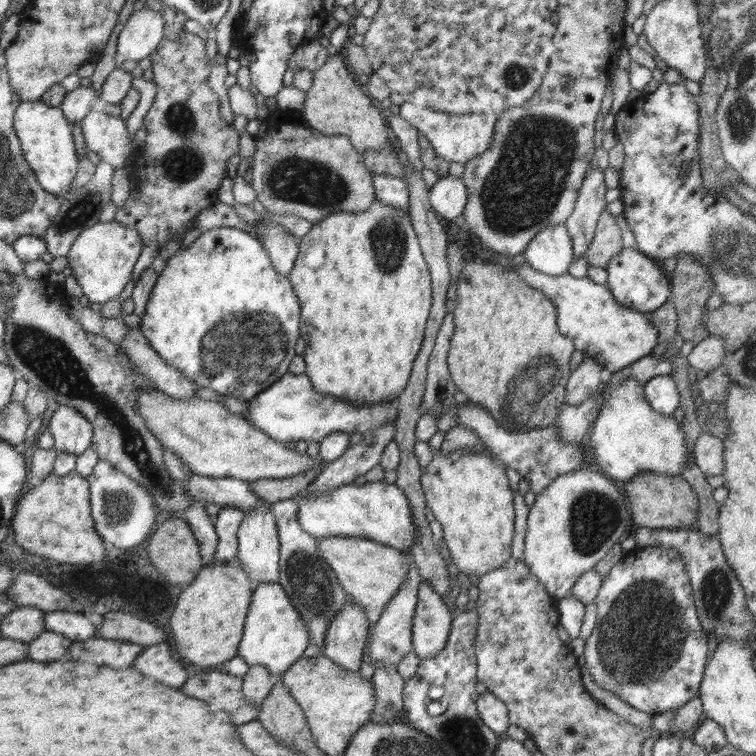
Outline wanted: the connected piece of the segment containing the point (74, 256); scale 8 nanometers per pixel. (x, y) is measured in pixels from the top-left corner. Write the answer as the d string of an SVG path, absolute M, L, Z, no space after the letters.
M99 221L94 226L80 232L76 237L74 244L70 247L67 254L68 265L72 269L72 276L82 287L83 296L87 296L90 303L104 304L109 300L116 299L120 296L120 292L124 290L124 286L131 280L134 270L134 264L140 256L143 249L141 236L133 228L121 225L119 222L101 222Z

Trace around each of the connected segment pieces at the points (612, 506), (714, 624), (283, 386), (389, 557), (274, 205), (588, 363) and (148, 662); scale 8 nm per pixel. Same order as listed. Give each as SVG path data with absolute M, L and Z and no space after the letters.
M578 468L557 476L542 492L536 494L528 513L523 562L556 601L568 597L580 575L594 569L611 552L616 542L620 542L630 514L626 510L624 495L618 490L621 490L620 485L606 474Z
M637 527L635 529L636 548L661 547L672 548L682 557L687 572L694 604L707 634L716 634L719 642L728 637L733 641L744 641L755 645L754 621L748 610L744 589L740 585L734 570L728 565L720 540L717 536L704 535L694 528L662 529Z
M305 372L299 375L283 374L274 384L258 392L249 403L248 416L244 418L281 443L292 440L320 442L325 436L335 432L363 434L381 424L395 422L399 415L395 400L380 401L373 405L357 405L316 392Z
M323 537L316 538L318 550L324 560L335 572L338 583L344 592L350 595L359 606L363 606L363 611L367 616L368 636L364 642L364 652L359 673L364 679L371 680L375 665L371 662L368 653L370 645L370 631L376 625L384 607L391 602L392 597L400 591L402 583L406 581L409 571L409 564L402 551L398 551L389 545L379 544L370 539L360 537Z
M275 113L270 114L269 118L262 122L261 133L256 137L257 151L250 163L252 189L267 212L292 214L315 223L337 212L362 212L371 206L376 200L372 175L365 167L363 153L359 153L352 146L347 136L326 136L312 130L312 127L302 126L300 122L274 122L274 115Z
M587 354L576 370L571 372L565 388L565 402L568 405L583 403L592 395L598 394L602 383L602 369L597 360Z
M168 642L143 647L142 654L138 655L134 666L144 676L152 676L172 688L182 688L189 679L186 669L172 658Z

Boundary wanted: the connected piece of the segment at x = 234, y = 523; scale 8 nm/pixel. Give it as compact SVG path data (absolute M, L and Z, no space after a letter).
M226 506L219 510L218 520L215 524L218 534L218 546L216 546L216 554L214 554L216 566L228 564L230 560L236 559L238 530L244 520L243 513L240 509Z

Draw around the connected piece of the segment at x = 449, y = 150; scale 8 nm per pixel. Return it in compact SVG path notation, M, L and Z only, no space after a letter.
M404 102L400 106L398 115L424 135L441 158L450 162L462 162L462 164L481 155L490 146L495 123L498 120L497 116L493 114L456 116L456 114L420 108L408 102Z

